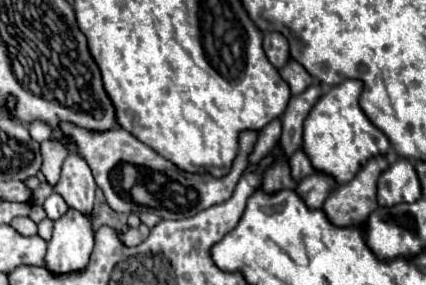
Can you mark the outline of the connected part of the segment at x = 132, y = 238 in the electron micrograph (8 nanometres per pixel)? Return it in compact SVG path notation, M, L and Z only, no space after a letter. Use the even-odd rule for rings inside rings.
M140 224L140 226L136 226L136 228L130 228L130 230L122 236L122 240L124 240L126 246L138 246L140 242L146 240L148 232L150 232L148 226L146 226L146 224Z

